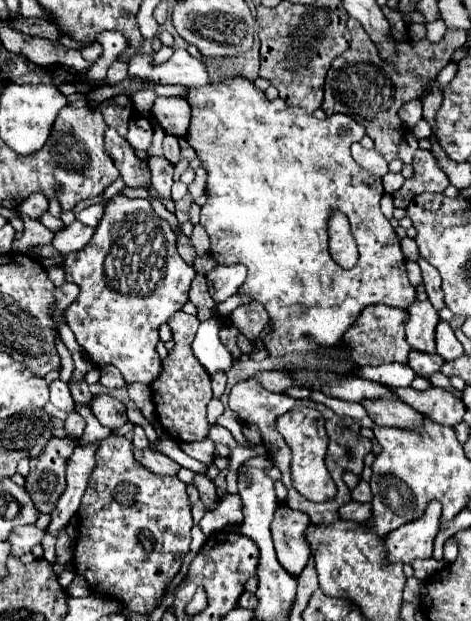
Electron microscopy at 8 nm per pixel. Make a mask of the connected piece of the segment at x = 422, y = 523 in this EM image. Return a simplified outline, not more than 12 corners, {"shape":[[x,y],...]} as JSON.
{"shape":[[442,507],[384,537],[386,559],[430,559]]}

